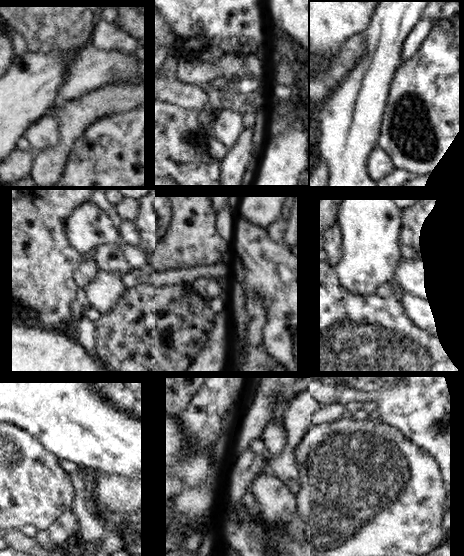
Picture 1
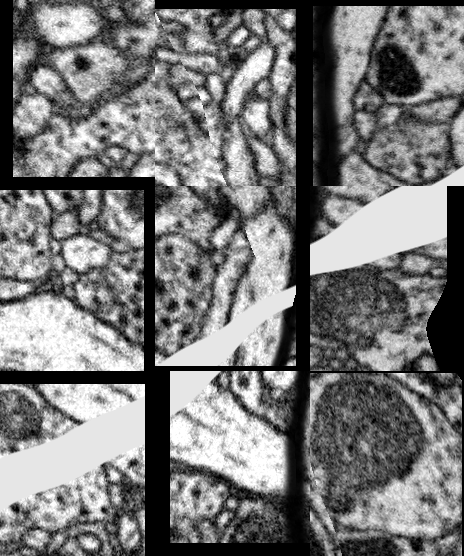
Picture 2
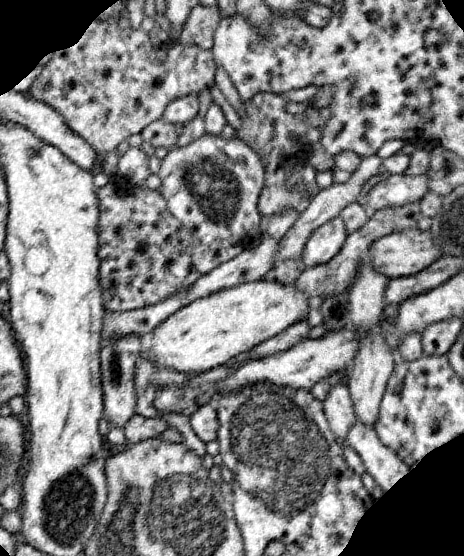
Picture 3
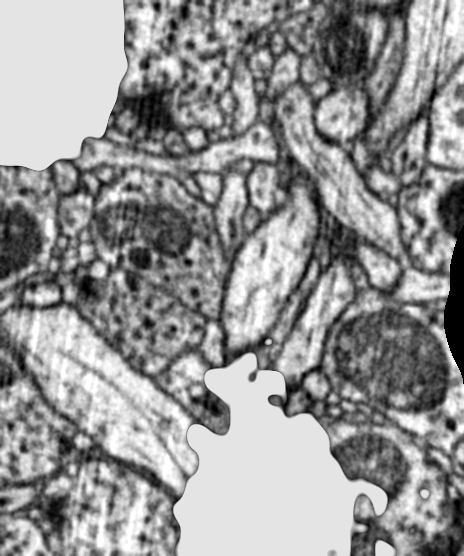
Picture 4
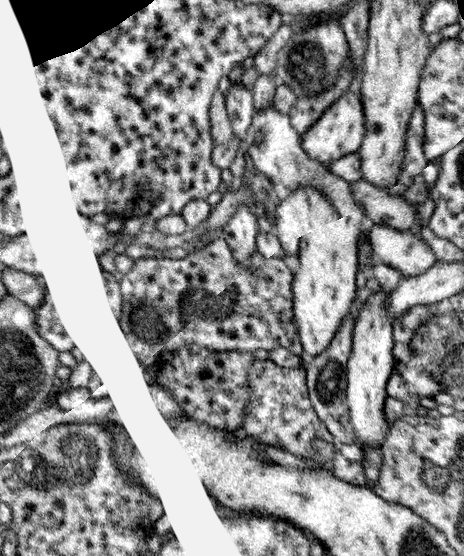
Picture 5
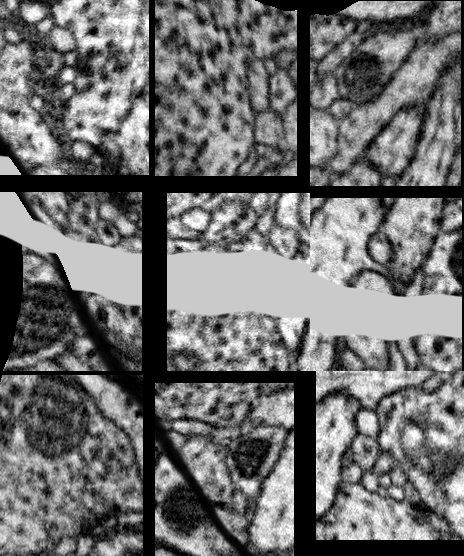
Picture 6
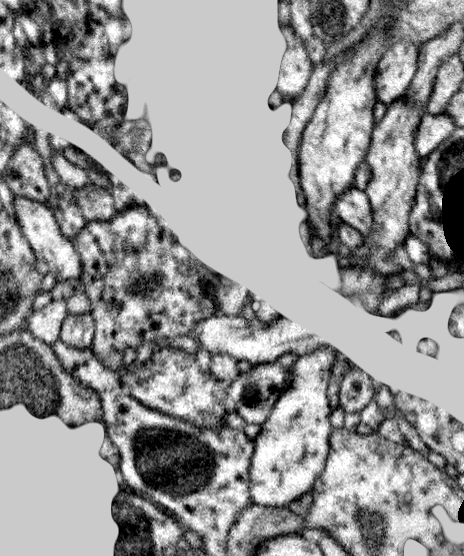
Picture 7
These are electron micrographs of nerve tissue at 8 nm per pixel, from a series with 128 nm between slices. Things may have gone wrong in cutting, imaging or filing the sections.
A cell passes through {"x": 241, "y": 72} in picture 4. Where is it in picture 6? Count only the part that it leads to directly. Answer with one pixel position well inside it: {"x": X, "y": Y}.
{"x": 258, "y": 86}

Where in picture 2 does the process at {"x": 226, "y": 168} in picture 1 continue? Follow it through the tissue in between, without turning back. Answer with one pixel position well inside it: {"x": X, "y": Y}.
{"x": 256, "y": 66}

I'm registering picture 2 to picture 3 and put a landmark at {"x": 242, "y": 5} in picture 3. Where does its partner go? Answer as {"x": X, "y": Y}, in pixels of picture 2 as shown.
{"x": 37, "y": 58}

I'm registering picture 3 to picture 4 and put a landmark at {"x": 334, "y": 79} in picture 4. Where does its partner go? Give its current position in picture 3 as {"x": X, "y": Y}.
{"x": 444, "y": 227}

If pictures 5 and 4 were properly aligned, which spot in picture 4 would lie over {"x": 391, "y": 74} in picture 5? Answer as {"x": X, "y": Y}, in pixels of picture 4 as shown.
{"x": 422, "y": 70}

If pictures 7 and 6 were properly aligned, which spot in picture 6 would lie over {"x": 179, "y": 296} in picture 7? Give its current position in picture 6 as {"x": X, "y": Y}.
{"x": 168, "y": 389}

